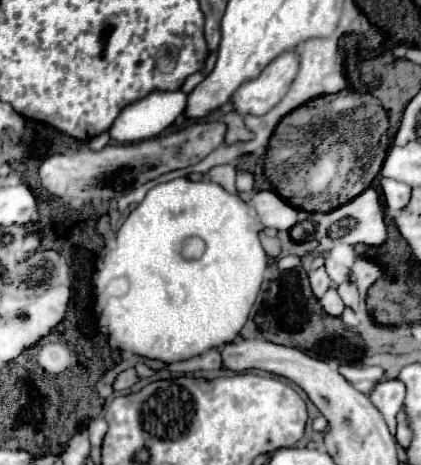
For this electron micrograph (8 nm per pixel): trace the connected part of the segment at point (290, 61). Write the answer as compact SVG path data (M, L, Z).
M289 50L277 56L255 80L249 80L233 94L233 106L239 114L265 114L269 112L289 90L297 76L299 54Z

